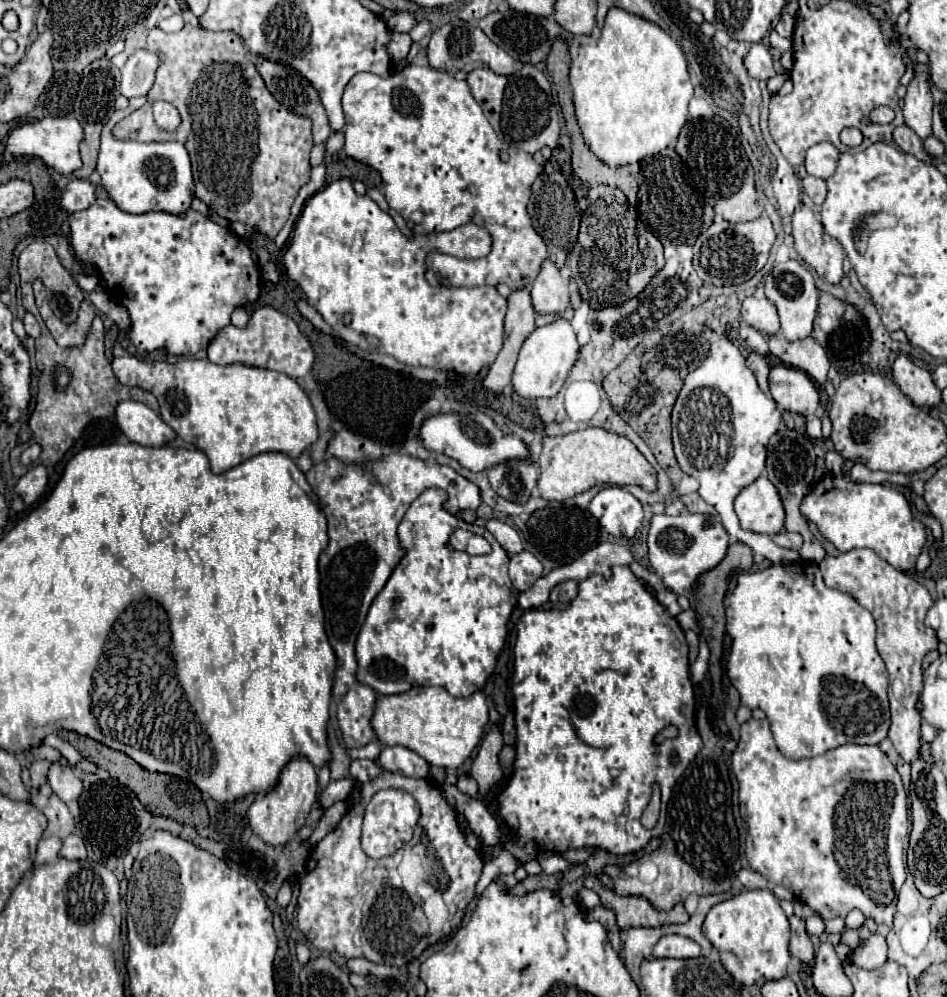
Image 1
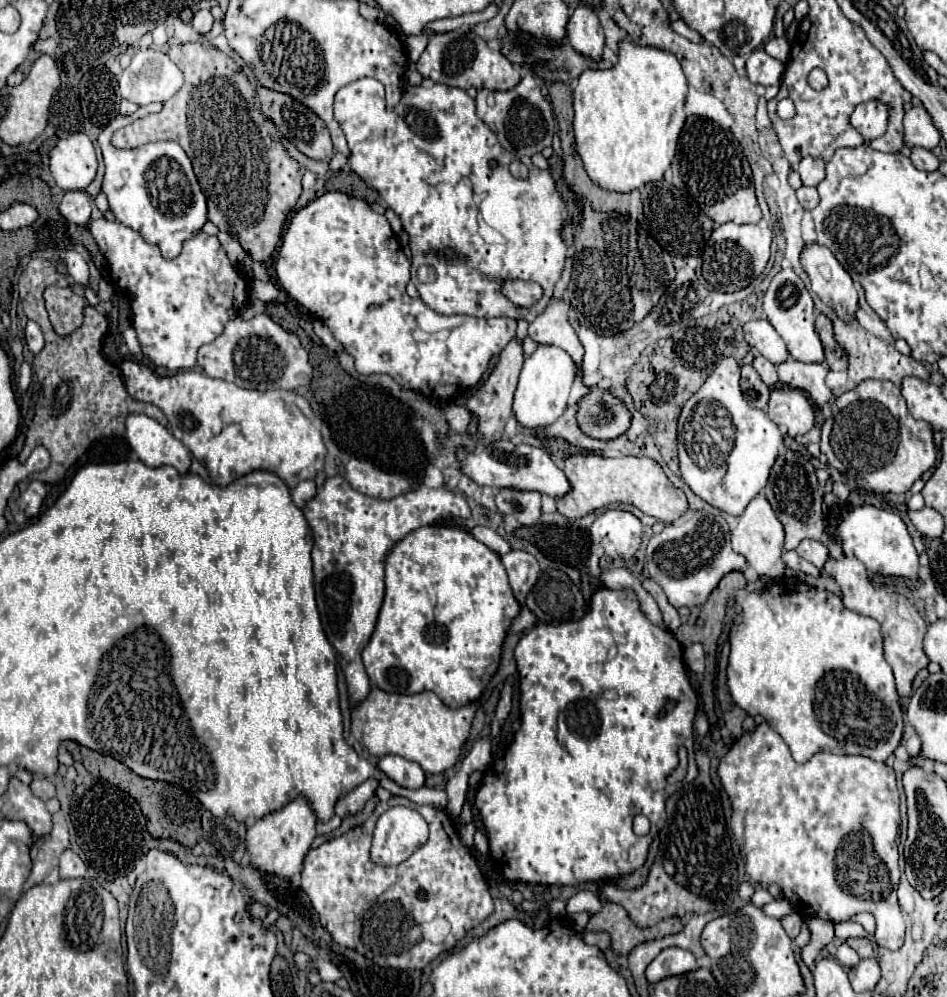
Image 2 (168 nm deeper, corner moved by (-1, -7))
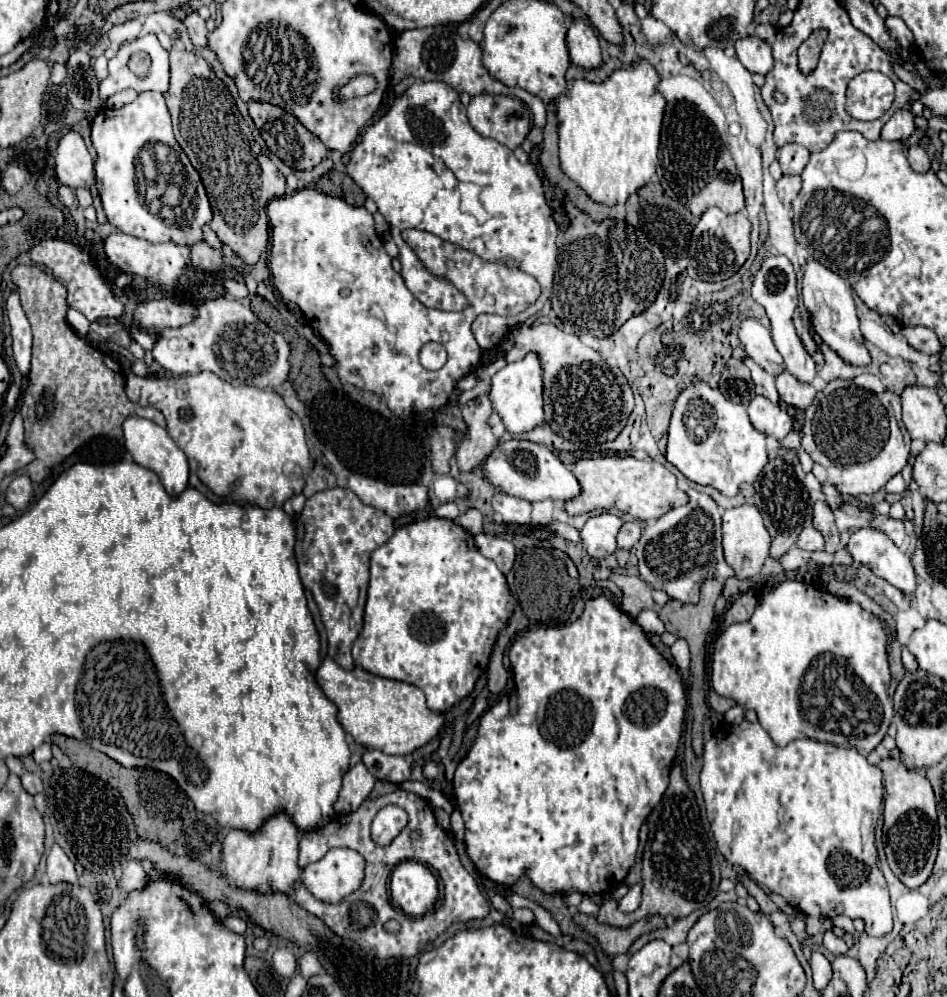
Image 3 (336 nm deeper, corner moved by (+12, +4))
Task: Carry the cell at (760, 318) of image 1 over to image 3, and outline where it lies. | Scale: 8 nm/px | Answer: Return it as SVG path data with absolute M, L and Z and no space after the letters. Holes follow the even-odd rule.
M744 320L740 324L740 342L744 344L744 350L748 358L752 358L758 366L762 366L768 374L778 376L784 372L784 362L780 352L776 350L770 330L762 326L756 320Z

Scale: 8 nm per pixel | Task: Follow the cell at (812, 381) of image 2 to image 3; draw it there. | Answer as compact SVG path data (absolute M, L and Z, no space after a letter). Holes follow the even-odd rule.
M782 372L776 378L776 388L780 392L780 398L796 410L806 410L816 396L814 386L804 386L802 382L796 382L796 378L792 378L792 374L788 372Z

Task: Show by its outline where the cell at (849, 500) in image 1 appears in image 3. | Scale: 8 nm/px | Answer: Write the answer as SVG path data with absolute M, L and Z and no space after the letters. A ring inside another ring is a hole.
M866 526L850 536L848 548L854 562L868 566L872 574L902 590L906 598L914 594L916 574L912 562L888 536Z

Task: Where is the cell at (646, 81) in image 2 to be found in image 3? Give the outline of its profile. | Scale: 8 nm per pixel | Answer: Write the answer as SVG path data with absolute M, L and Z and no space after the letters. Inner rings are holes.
M646 60L632 64L632 68L616 70L604 84L592 84L588 80L574 80L568 84L568 92L558 98L558 144L560 144L560 168L576 182L594 202L614 206L626 202L654 176L659 160L660 126L666 100L656 90L660 76Z

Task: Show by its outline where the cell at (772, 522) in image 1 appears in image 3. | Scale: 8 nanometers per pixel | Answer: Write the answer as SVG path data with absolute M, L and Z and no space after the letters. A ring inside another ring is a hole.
M744 504L738 508L730 508L722 516L722 544L724 544L724 558L728 566L734 570L734 578L746 580L756 578L764 560L768 558L770 550L770 534L762 522L762 516L754 504Z

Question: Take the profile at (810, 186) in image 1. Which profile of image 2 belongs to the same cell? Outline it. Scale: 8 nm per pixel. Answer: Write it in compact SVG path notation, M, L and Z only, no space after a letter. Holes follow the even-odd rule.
M801 187L797 189L797 199L805 209L815 209L819 205L819 193L815 187Z

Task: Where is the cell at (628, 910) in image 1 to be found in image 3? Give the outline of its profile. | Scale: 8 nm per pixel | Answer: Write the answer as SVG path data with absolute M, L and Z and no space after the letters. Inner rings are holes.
M576 912L574 914L574 922L584 928L588 934L592 934L606 956L614 956L614 954L626 954L628 952L628 946L644 932L650 932L654 930L654 926L650 924L650 920L646 918L644 922L640 922L638 926L632 926L632 928L612 928L608 924L600 924L594 916L588 916L588 914L582 914L582 912Z

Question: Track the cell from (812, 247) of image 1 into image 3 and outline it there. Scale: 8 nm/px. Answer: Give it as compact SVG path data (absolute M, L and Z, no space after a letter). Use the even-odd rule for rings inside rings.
M808 260L804 268L804 280L802 280L802 300L806 310L810 312L810 322L814 332L846 362L852 366L866 366L872 362L870 352L864 344L860 322L854 306L854 298L850 292L848 282L844 282L840 276L830 272L828 268L820 266L816 260Z

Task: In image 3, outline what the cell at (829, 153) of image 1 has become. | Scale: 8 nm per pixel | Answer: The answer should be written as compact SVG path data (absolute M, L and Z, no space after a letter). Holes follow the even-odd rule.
M786 144L778 150L778 162L784 174L802 174L810 152L800 144Z

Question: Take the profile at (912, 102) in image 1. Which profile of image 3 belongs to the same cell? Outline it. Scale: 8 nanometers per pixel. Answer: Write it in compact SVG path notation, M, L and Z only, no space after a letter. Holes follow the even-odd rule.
M898 110L882 128L880 138L888 142L906 142L912 132L916 130L914 126L914 112L910 110Z

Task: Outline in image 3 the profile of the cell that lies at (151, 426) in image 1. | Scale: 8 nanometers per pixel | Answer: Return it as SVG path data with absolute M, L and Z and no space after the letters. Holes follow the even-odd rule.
M130 416L124 422L124 440L126 440L126 450L132 454L134 462L156 472L162 486L166 488L166 492L172 498L178 498L186 490L186 486L188 486L188 460L186 460L184 452L176 446L176 442L168 436L166 428L154 424L146 418Z

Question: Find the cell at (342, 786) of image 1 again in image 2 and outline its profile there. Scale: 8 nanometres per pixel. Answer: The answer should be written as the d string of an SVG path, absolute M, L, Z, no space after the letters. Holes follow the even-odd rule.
M369 779L365 783L361 783L359 787L355 787L353 791L349 791L347 795L343 795L341 799L337 799L335 803L335 813L339 817L347 817L347 815L353 815L357 811L363 809L363 805L367 803L367 799L373 797L375 789L379 787L379 783L375 779Z

